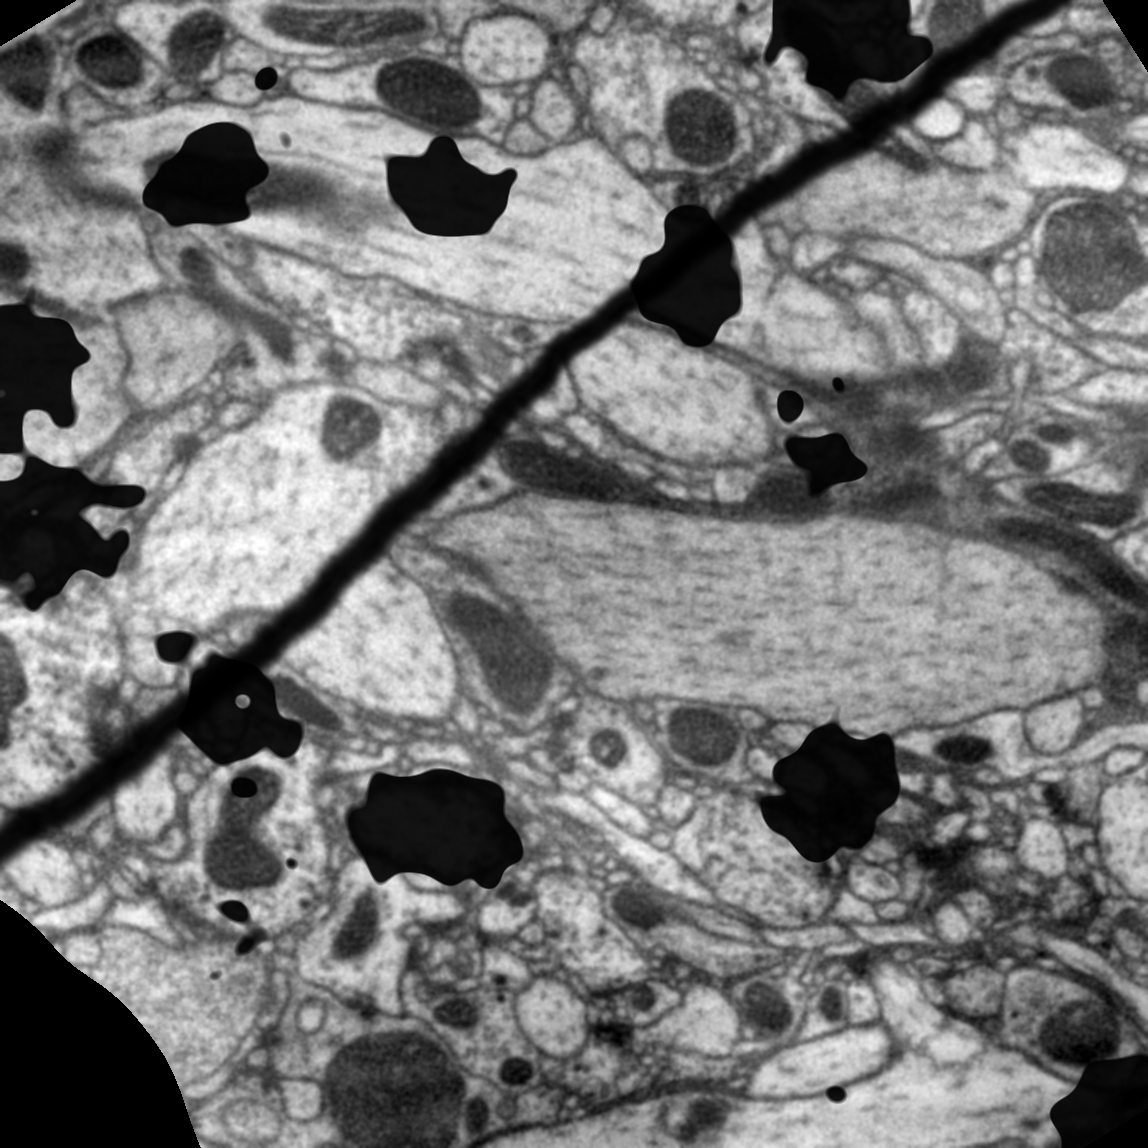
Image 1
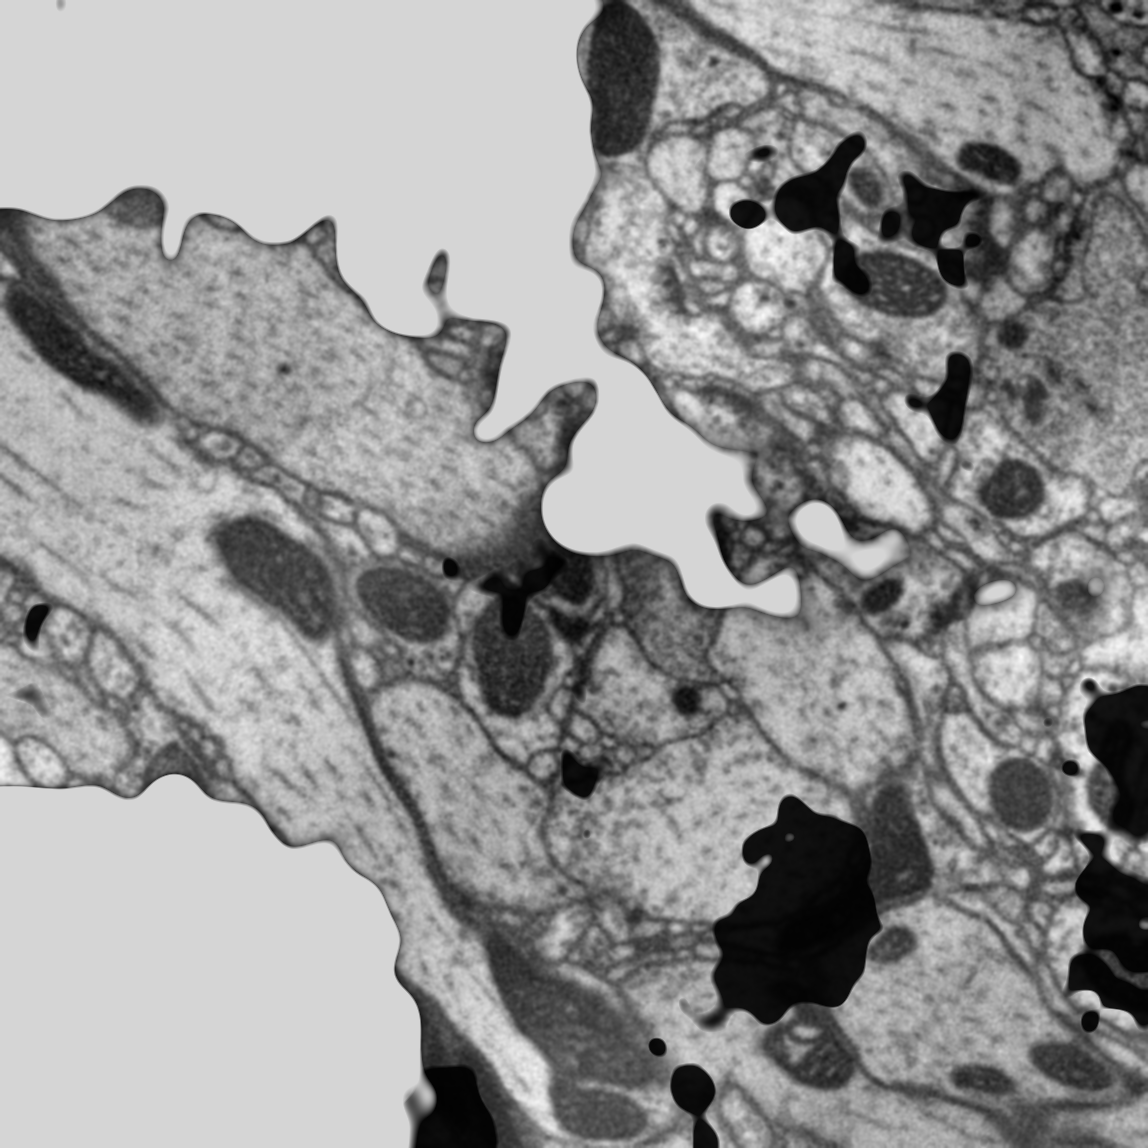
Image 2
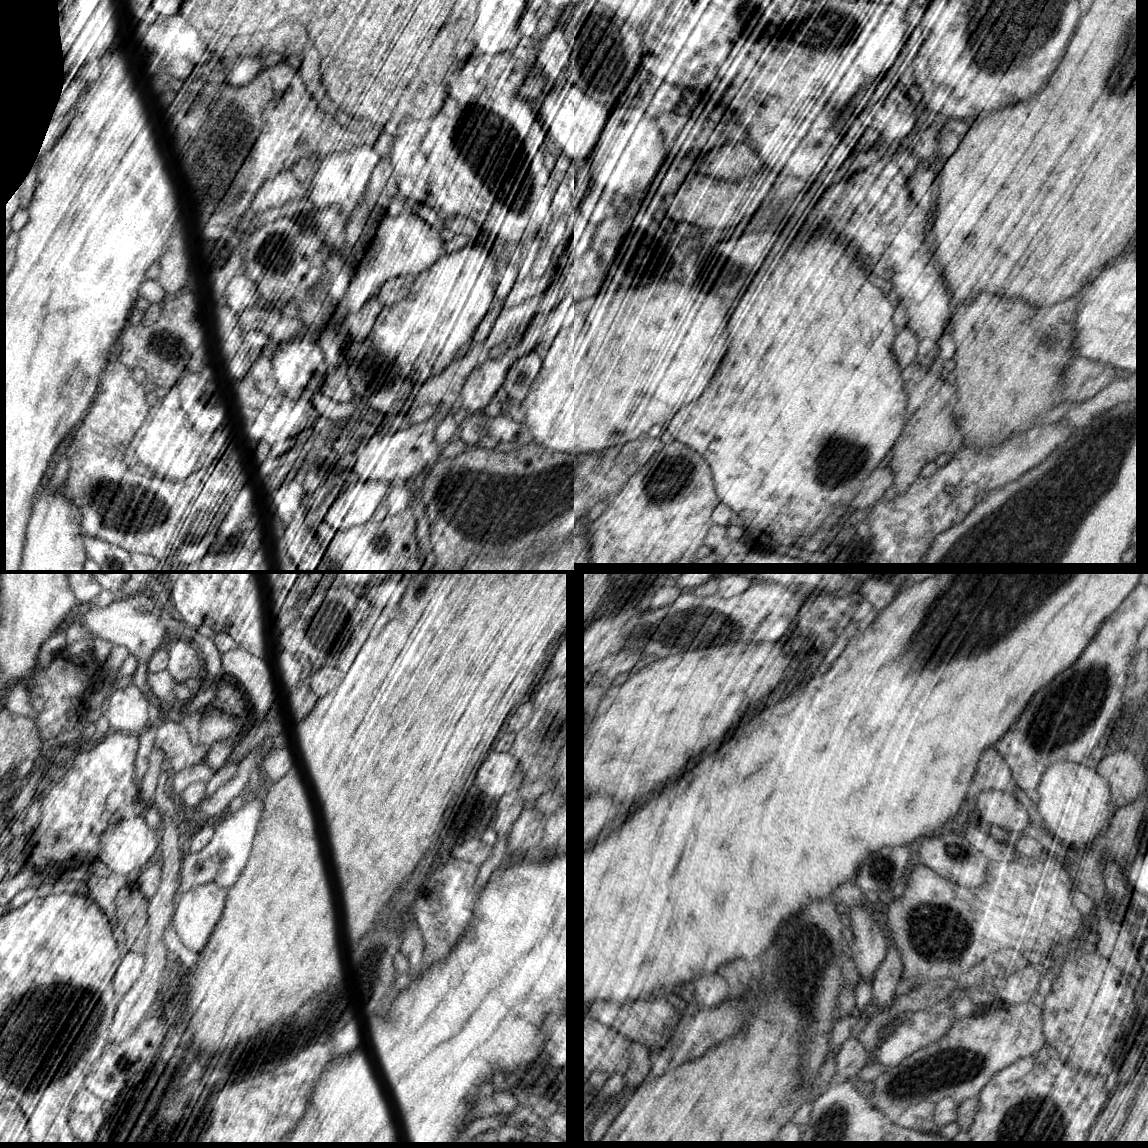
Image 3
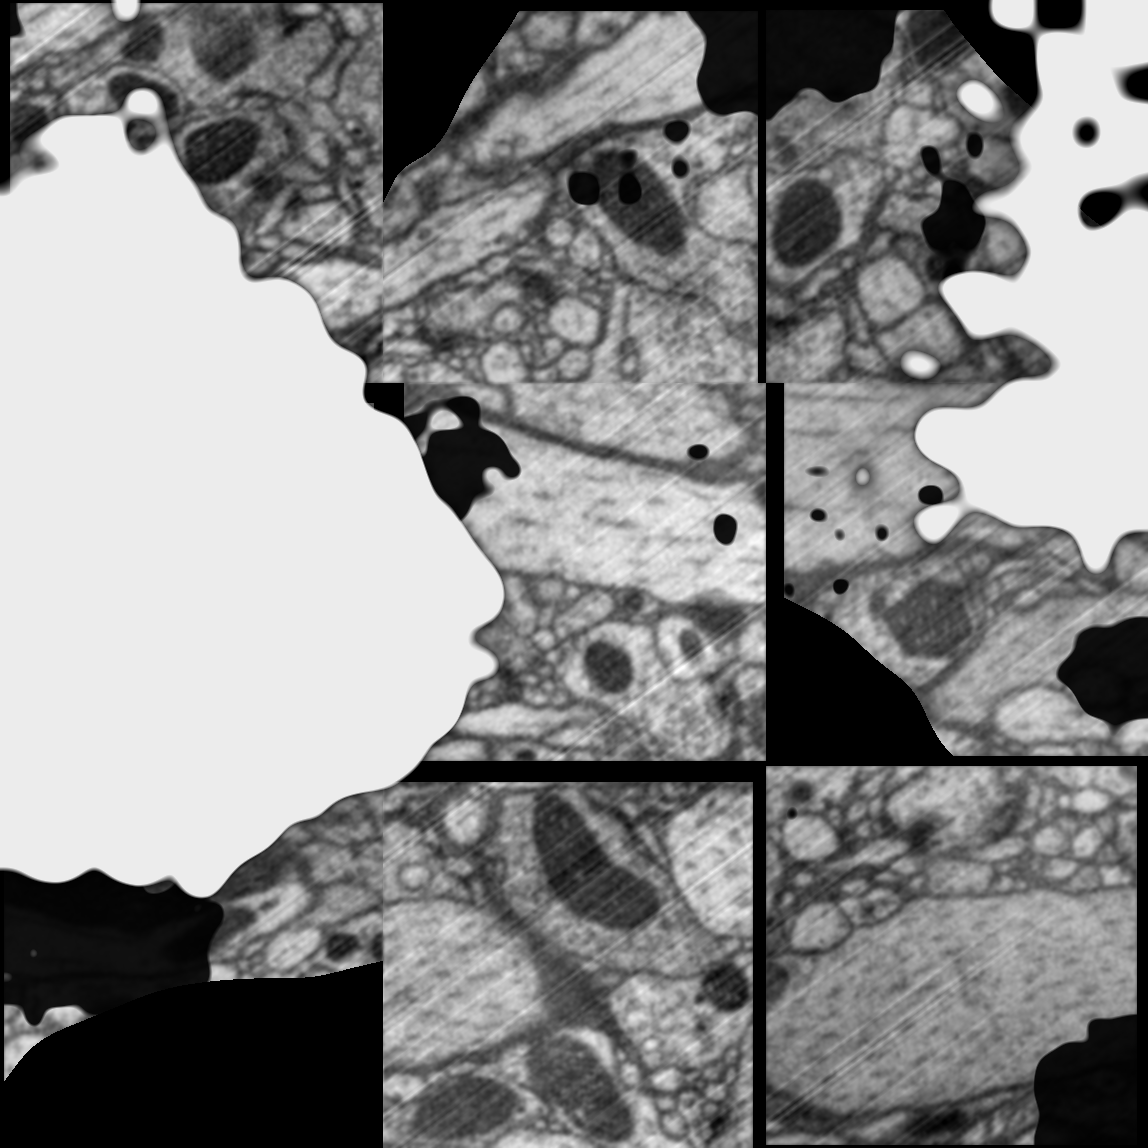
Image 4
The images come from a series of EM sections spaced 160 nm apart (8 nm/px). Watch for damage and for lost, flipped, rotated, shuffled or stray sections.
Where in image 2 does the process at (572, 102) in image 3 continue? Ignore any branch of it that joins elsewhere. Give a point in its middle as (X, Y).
(1004, 612)

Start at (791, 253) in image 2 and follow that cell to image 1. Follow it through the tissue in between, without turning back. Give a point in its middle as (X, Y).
(553, 1014)

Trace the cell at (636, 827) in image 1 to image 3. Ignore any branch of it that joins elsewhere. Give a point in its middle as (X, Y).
(360, 503)

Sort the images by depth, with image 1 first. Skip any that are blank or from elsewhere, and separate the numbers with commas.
1, 3, 4, 2

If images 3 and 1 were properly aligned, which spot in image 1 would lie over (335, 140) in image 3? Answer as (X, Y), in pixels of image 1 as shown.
(318, 980)

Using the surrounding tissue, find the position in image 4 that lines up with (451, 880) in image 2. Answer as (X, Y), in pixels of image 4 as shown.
(720, 492)

